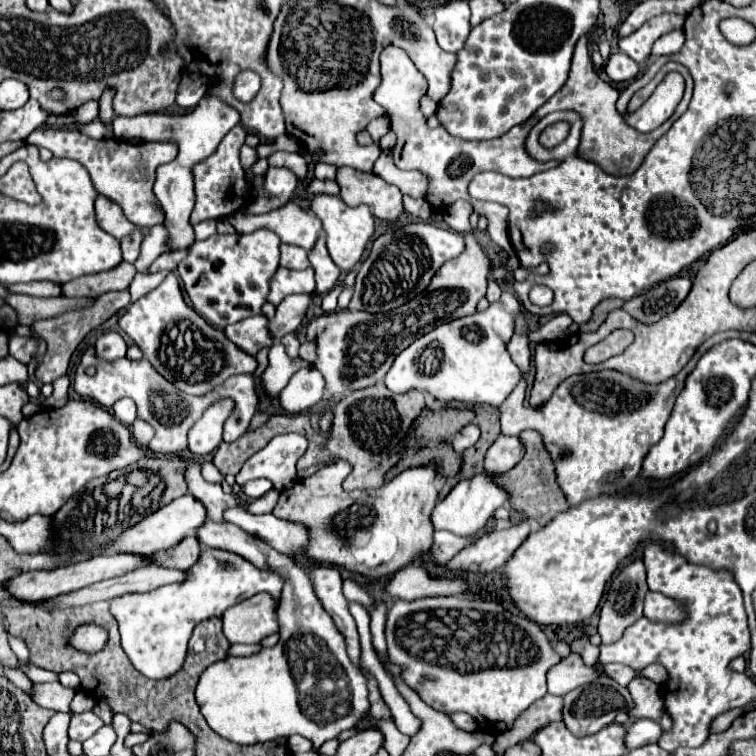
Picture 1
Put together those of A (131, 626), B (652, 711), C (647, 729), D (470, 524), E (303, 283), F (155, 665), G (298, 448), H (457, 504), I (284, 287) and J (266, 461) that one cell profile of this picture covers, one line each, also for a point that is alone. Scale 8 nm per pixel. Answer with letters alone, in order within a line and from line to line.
A F
B
C
D H
E I
G J

